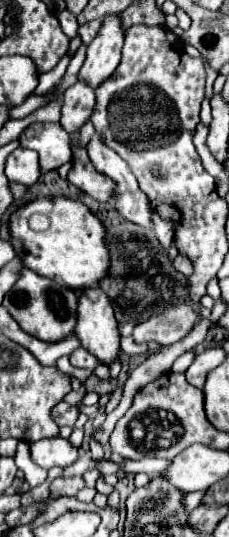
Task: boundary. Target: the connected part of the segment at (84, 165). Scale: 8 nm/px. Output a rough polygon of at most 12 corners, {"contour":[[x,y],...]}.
{"contour":[[74,148],[68,180],[98,202],[114,200],[114,182]]}

